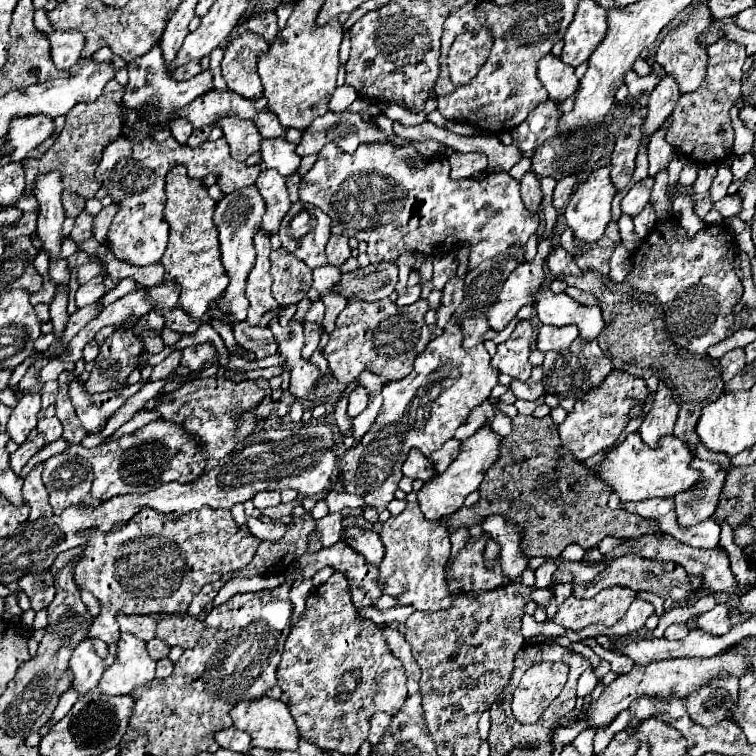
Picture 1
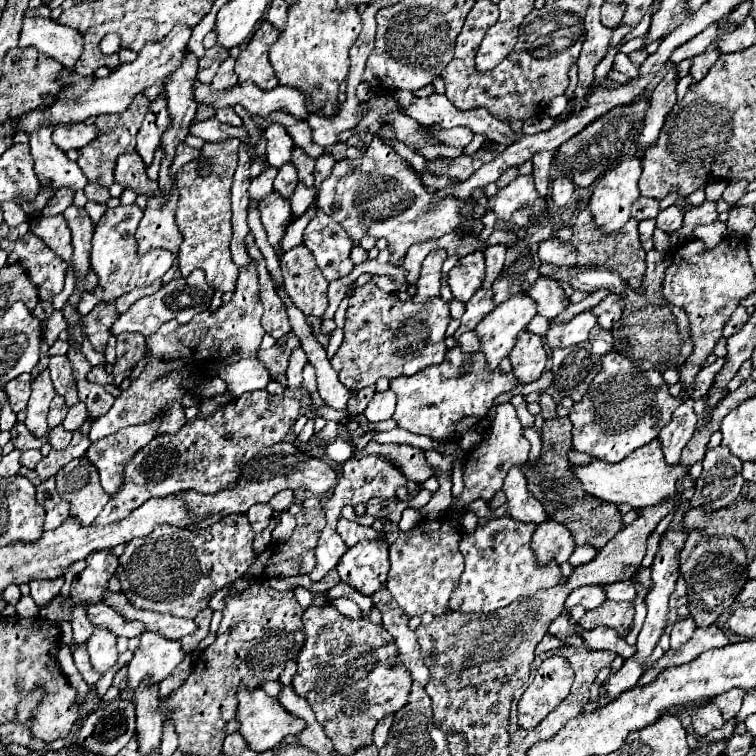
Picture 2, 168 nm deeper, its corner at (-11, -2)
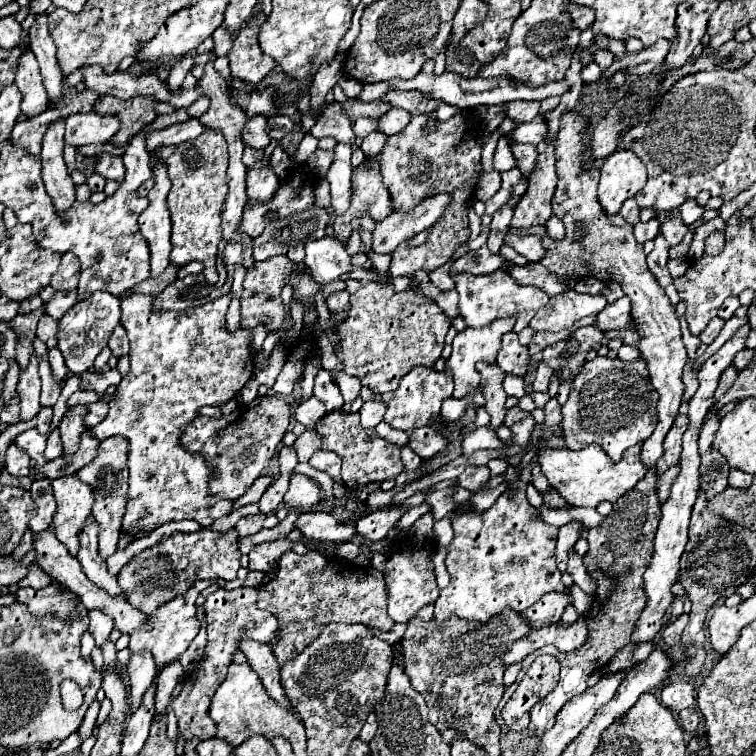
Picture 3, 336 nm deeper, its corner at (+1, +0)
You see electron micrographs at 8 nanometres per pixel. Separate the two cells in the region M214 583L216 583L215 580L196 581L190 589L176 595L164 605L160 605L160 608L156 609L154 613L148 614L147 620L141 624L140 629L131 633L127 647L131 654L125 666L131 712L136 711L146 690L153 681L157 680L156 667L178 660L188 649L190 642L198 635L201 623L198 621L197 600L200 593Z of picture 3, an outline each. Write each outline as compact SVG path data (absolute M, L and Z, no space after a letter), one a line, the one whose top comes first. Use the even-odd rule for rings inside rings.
M198 580L184 593L180 593L164 605L160 605L160 608L156 609L154 613L146 616L147 620L141 624L140 629L131 633L127 648L131 653L144 649L150 650L153 653L156 666L165 666L171 661L178 660L188 649L190 642L198 635L201 628L197 611L198 597L206 587L210 587L214 583L216 583L215 580Z
M144 649L131 653L125 666L125 675L128 678L128 692L131 712L139 707L146 690L157 680L156 663L153 653Z

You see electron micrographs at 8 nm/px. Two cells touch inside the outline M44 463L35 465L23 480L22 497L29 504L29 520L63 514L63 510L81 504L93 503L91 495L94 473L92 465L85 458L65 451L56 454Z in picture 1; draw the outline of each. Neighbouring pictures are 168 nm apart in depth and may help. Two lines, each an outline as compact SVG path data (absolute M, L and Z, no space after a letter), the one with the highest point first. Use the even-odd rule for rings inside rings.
M65 451L46 460L42 463L42 481L49 493L53 514L63 514L69 507L93 503L94 473L85 458Z
M43 464L35 465L23 480L22 497L29 504L29 520L36 521L40 517L52 517L50 497L42 481Z

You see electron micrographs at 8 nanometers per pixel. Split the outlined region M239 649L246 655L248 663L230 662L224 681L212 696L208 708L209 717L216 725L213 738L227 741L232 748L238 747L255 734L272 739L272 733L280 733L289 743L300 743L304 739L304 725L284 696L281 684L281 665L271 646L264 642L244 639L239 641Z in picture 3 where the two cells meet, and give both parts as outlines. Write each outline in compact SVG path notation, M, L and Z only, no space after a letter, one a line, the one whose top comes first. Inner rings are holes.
M244 639L239 641L239 649L246 655L252 670L260 676L268 696L275 699L279 705L292 709L288 699L284 696L284 689L280 681L281 665L278 664L271 646L265 645L264 642Z
M230 662L224 681L212 696L208 708L209 717L216 725L216 734L213 738L227 741L232 748L238 747L255 734L264 735L272 739L272 733L280 733L289 743L300 743L304 739L304 725L300 722L293 709L287 709L275 699L268 696L260 676L256 674L250 664Z

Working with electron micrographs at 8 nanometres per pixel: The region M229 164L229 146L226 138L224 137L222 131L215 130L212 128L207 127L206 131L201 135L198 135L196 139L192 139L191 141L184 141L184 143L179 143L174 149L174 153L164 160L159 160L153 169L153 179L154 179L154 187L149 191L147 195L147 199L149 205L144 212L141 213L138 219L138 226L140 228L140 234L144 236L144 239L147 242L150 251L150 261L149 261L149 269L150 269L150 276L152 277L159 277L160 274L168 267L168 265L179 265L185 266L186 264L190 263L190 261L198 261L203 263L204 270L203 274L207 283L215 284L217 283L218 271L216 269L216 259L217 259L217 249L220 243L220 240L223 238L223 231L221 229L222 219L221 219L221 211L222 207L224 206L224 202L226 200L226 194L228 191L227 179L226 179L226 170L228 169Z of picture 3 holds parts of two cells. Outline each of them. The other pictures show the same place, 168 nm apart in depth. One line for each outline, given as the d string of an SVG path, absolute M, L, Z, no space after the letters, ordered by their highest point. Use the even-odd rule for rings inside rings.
M207 127L206 131L196 139L179 143L174 153L165 161L171 189L167 197L167 206L171 218L171 242L173 245L170 261L173 265L185 266L190 261L203 263L203 274L207 283L217 283L218 271L216 269L217 249L223 238L221 229L221 211L228 191L226 170L229 164L229 146L222 131Z
M159 160L153 169L154 187L149 191L149 205L138 219L140 234L144 236L150 251L150 276L159 277L171 265L171 218L167 197L171 189L170 178L164 160Z

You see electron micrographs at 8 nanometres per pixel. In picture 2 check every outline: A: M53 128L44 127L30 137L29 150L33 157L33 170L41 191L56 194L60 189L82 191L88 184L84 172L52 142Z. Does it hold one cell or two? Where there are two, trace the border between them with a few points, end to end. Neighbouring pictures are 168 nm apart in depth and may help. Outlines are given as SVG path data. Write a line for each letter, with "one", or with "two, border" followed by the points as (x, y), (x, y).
A: one

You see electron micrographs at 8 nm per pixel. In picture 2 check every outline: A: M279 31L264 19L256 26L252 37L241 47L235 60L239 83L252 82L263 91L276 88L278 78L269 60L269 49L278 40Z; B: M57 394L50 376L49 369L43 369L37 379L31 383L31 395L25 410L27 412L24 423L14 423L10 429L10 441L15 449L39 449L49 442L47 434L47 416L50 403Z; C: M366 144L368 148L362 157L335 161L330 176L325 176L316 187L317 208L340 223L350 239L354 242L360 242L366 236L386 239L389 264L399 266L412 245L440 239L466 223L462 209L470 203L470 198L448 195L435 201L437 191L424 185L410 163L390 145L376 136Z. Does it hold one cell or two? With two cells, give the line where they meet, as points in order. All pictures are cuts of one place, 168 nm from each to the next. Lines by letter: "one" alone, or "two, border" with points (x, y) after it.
A: one
B: two, border (24, 423), (36, 437), (46, 435)
C: one

